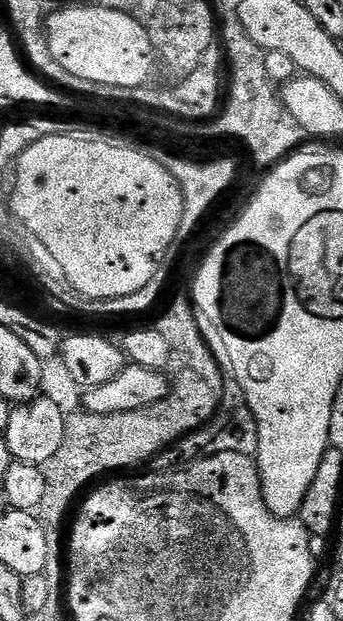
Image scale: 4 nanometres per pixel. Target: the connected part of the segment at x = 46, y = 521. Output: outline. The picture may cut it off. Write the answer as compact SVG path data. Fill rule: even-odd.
M188 296L177 297L165 316L155 328L170 342L172 359L169 372L172 376L169 394L163 401L139 408L135 412L118 414L90 414L80 412L68 419L65 424L63 448L51 456L43 469L47 480L47 492L39 508L43 532L47 536L47 556L49 563L45 573L56 576L62 573L58 561L63 558L63 534L61 525L65 513L73 501L78 501L77 493L88 482L96 483L100 474L109 474L113 466L117 472L125 472L128 466L141 466L152 463L156 454L168 449L180 438L205 425L216 417L223 399L223 378L219 366L209 350L199 328L200 321L195 313L192 299Z

